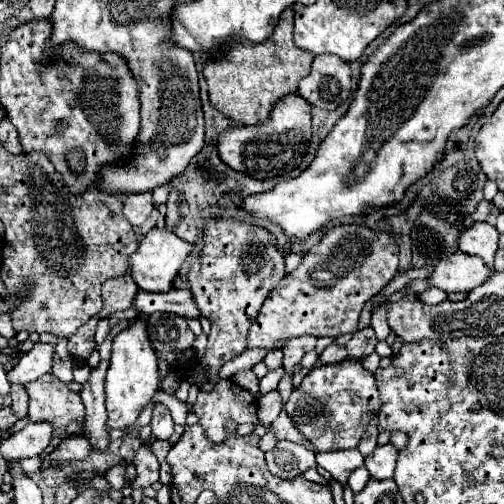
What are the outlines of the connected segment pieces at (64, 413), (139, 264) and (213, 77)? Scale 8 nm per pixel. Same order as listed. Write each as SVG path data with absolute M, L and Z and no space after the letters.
M45 374L35 382L25 386L29 394L29 420L39 422L47 420L53 424L53 440L63 442L71 436L63 436L63 432L73 422L83 422L85 406L81 404L81 396L71 392L67 384L57 380L53 374Z
M153 228L151 232L147 232L147 236L139 242L137 252L131 256L129 264L131 264L131 276L135 280L135 284L145 290L145 292L167 292L175 280L175 276L179 274L181 266L185 264L187 256L191 254L189 244L181 238L177 238L173 232L169 230L159 230Z
M287 8L269 40L263 44L237 42L221 56L205 62L203 76L209 90L211 104L237 126L255 126L269 118L273 106L283 96L297 92L297 84L311 72L313 56L293 42L293 10Z

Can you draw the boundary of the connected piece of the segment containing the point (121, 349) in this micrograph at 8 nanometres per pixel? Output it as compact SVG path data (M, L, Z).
M139 314L131 320L131 324L121 330L113 338L113 350L111 350L111 364L105 376L105 396L107 396L107 426L109 428L127 428L131 426L143 408L153 400L155 392L161 388L161 374L159 374L159 362L157 354L153 352L153 346L149 344L149 334L145 330L145 318Z

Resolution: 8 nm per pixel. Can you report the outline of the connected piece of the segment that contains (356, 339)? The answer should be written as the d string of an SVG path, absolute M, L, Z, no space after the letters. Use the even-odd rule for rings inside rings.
M373 328L357 330L353 334L353 338L349 340L349 344L345 346L347 354L349 354L349 360L363 360L371 352L375 352L375 344L377 344L377 336L375 336Z

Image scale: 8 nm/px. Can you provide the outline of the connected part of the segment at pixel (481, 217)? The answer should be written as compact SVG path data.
M483 200L478 205L476 211L471 214L474 221L489 221L491 222L492 219L489 218L490 211L493 208L493 203Z

